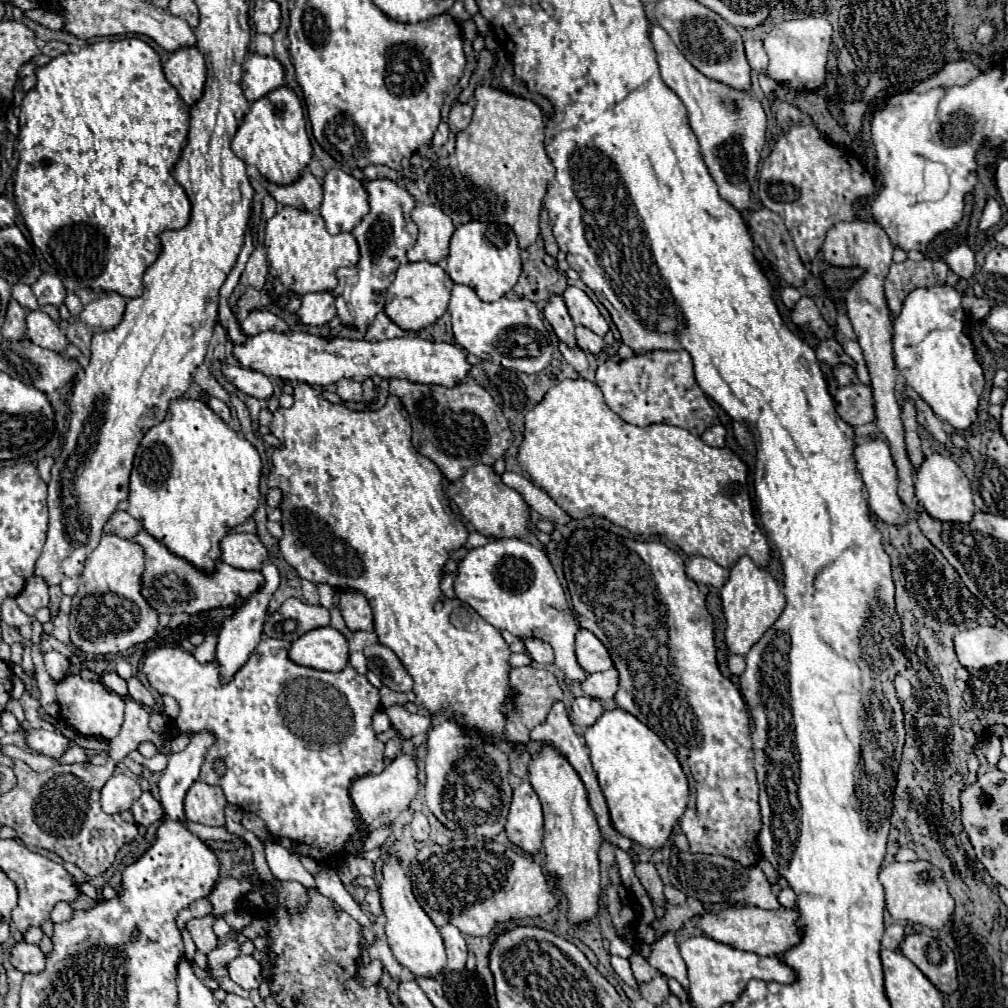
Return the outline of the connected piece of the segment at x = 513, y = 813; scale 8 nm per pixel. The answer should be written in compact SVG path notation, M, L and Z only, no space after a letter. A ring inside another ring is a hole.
M526 780L514 790L506 822L506 834L516 846L520 846L528 854L536 854L542 848L542 806L534 788Z

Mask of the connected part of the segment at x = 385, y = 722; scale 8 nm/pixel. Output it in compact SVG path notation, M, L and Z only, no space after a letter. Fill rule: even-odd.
M378 710L378 712L372 716L372 726L374 726L376 732L384 732L384 730L388 730L392 724L390 724L388 714L386 714L384 710Z

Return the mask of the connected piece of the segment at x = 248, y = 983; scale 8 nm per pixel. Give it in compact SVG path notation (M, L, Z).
M236 956L232 962L228 962L228 974L244 990L254 990L264 980L260 962L254 956Z

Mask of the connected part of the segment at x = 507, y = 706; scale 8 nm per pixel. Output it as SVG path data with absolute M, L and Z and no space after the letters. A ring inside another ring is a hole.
M524 666L524 668L512 668L510 678L508 678L508 688L510 688L510 700L504 702L502 714L506 716L506 728L504 728L504 738L512 744L526 744L530 742L528 734L532 728L540 726L546 722L546 716L554 702L562 700L562 688L558 680L544 668L534 668L534 666Z

